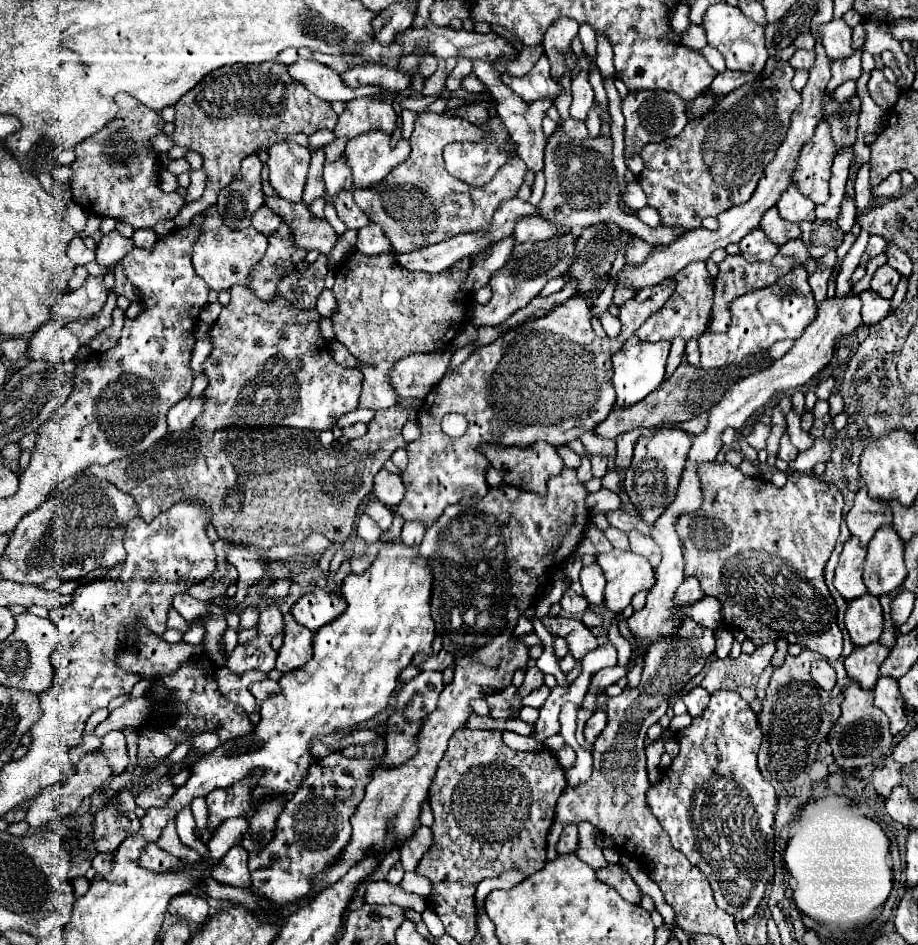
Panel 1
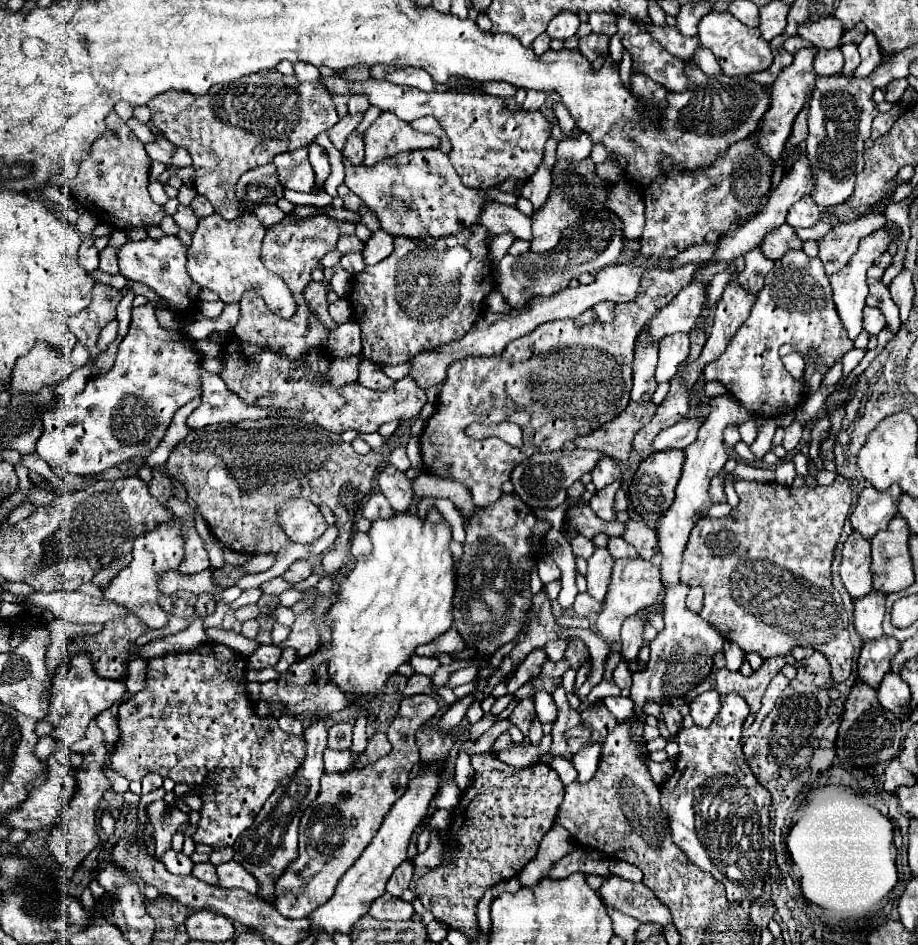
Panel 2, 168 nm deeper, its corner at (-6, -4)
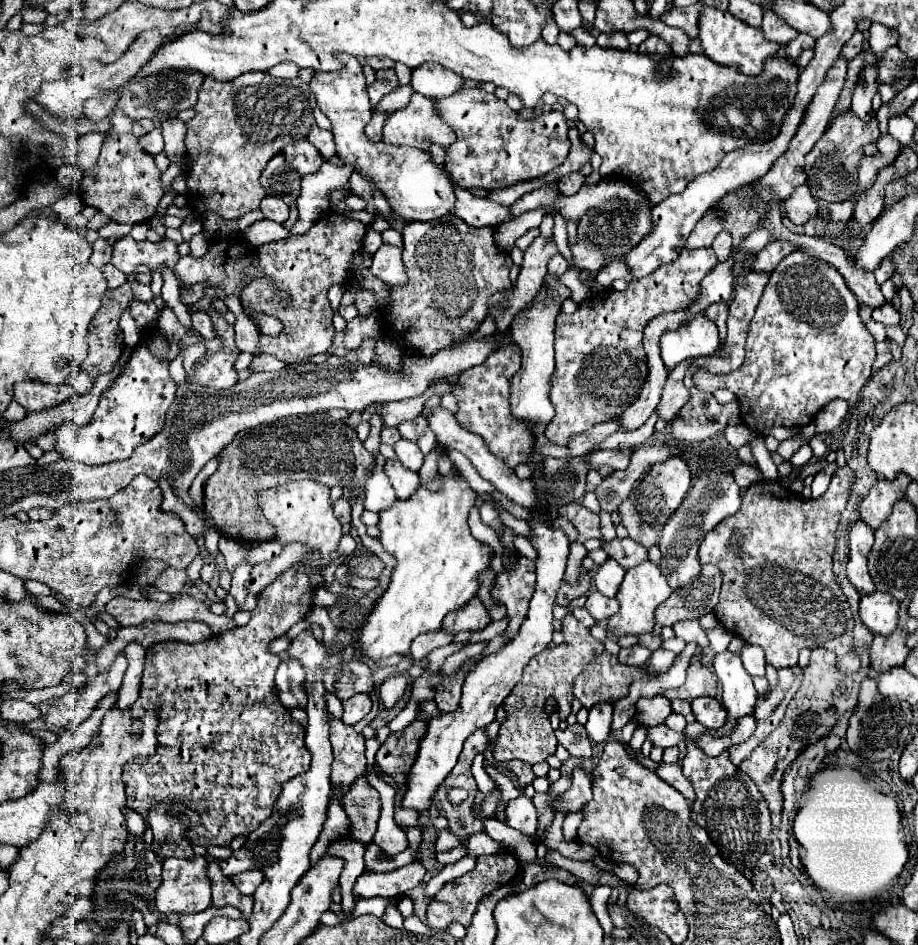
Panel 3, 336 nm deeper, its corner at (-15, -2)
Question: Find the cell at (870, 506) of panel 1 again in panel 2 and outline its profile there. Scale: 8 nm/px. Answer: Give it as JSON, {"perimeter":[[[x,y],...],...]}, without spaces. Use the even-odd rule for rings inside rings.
{"perimeter":[[[866,485],[858,495],[854,513],[850,515],[852,529],[862,533],[864,539],[872,539],[898,513],[900,495],[902,489],[896,485],[894,491],[876,491],[872,485]]]}

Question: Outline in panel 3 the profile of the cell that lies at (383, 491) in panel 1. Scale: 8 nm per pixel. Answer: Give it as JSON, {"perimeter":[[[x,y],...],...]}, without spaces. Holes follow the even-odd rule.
{"perimeter":[[[397,459],[385,463],[385,473],[399,499],[409,499],[415,493],[415,489],[419,487],[419,475],[405,469]]]}

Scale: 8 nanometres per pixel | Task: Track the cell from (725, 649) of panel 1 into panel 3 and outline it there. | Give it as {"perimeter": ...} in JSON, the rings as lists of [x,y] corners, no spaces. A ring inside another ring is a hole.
{"perimeter":[[[745,643],[743,649],[741,649],[741,659],[743,659],[743,665],[745,665],[749,675],[753,675],[753,677],[765,675],[767,665],[765,655],[763,655],[763,649],[759,649],[757,645]]]}

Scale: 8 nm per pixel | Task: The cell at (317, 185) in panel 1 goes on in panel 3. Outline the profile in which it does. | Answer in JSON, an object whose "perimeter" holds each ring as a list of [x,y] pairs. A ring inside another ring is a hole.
{"perimeter":[[[317,125],[311,127],[307,139],[319,149],[319,153],[323,155],[323,159],[331,159],[335,155],[335,143],[333,143],[333,133],[327,131],[327,129],[321,129]]]}

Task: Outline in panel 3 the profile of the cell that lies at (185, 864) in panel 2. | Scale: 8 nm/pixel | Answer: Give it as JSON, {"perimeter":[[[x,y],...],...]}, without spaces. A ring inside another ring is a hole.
{"perimeter":[[[165,859],[163,883],[155,891],[155,905],[161,913],[199,913],[211,905],[211,881],[207,877],[207,859]]]}

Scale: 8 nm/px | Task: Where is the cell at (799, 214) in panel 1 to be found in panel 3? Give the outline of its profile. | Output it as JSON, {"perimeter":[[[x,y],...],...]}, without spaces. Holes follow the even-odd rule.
{"perimeter":[[[807,185],[797,187],[791,197],[785,201],[785,215],[795,225],[803,225],[809,217],[817,215],[817,201],[813,199]]]}

